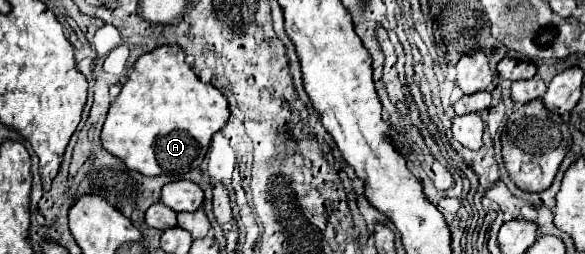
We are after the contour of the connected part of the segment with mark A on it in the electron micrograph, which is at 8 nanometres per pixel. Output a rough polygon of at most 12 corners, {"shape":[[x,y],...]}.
{"shape":[[181,46],[143,54],[101,144],[143,176],[203,162],[227,98]]}

